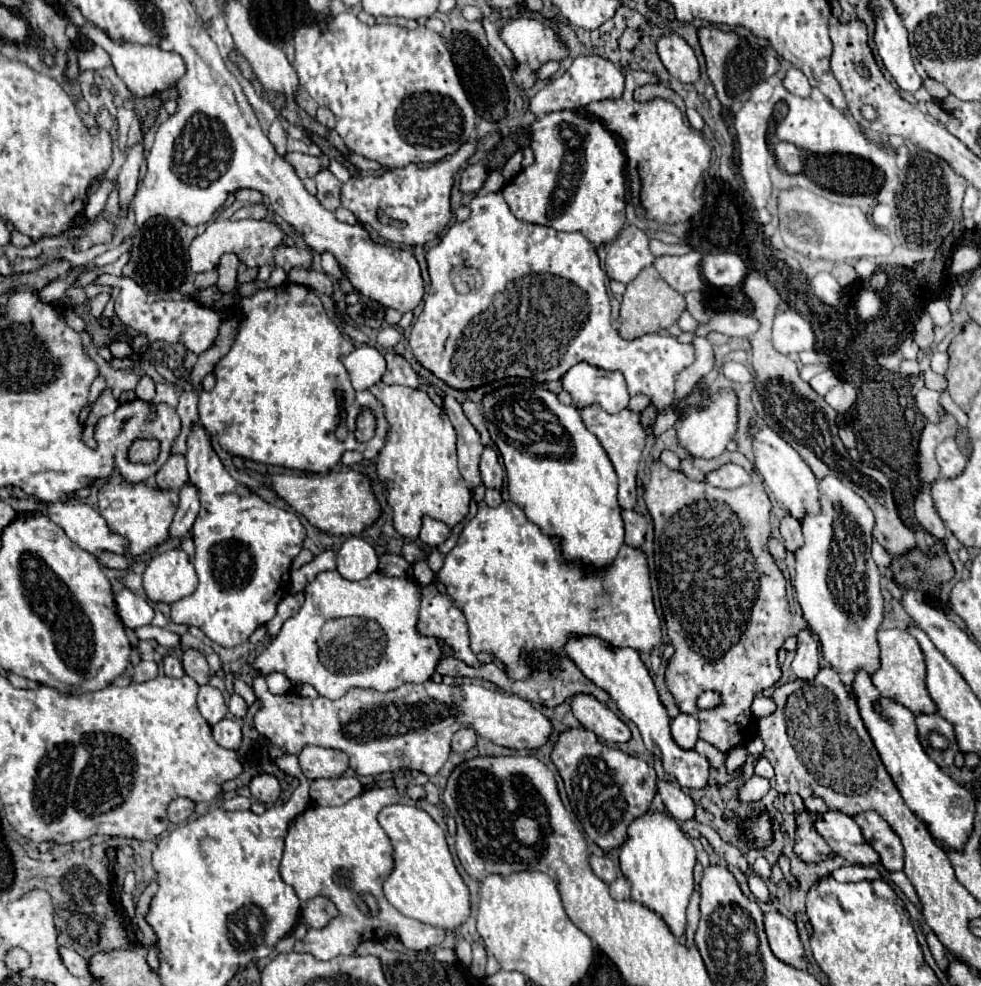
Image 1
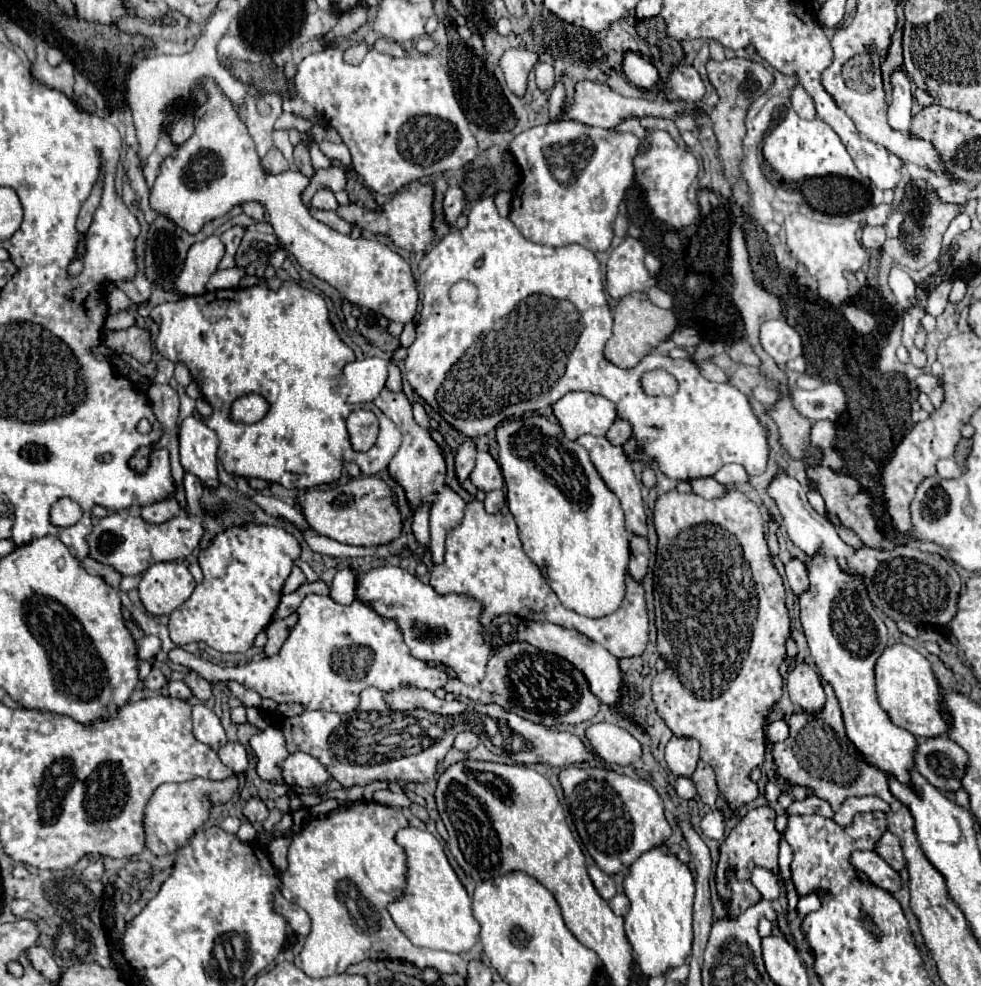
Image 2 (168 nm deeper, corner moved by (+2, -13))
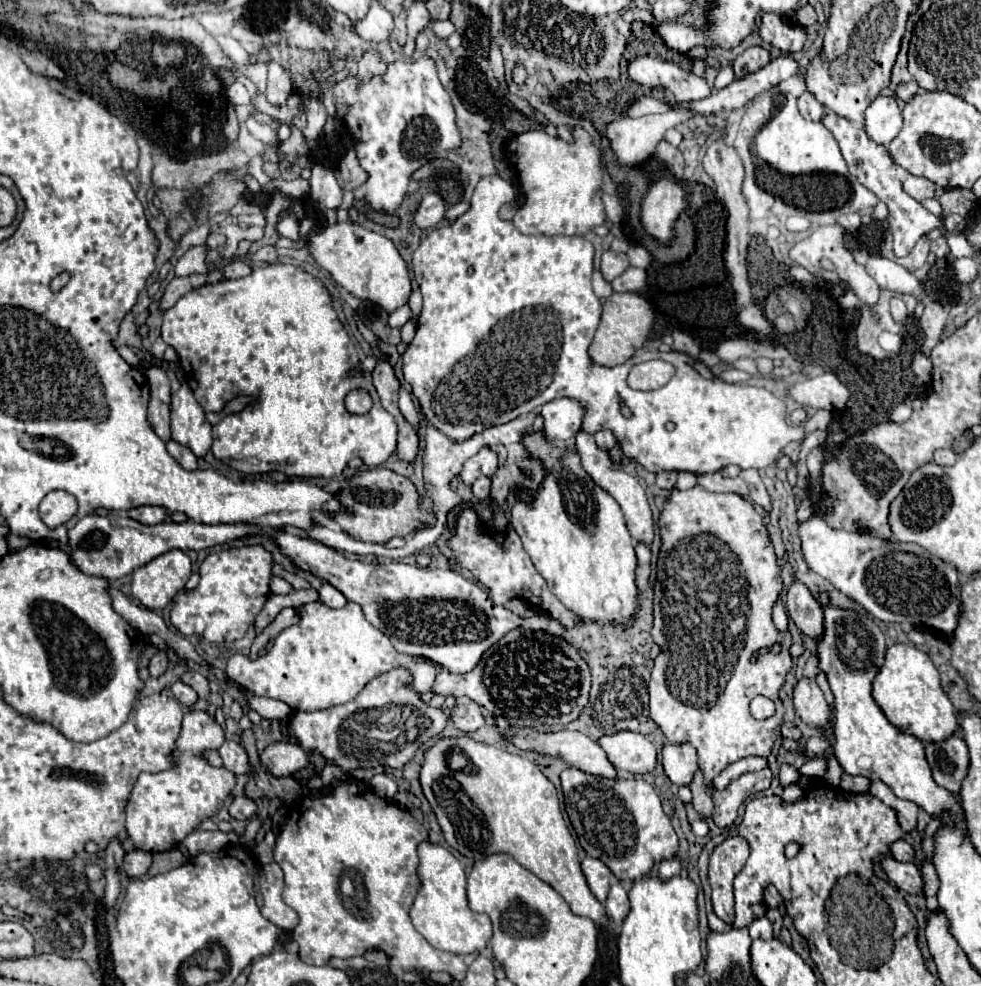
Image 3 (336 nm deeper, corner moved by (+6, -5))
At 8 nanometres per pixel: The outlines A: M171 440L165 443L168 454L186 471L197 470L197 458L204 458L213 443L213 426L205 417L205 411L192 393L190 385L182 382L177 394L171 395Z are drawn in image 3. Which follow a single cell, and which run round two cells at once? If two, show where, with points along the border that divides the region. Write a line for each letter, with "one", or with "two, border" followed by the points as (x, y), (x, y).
A: two, border (171, 440), (173, 439), (185, 445), (197, 457)

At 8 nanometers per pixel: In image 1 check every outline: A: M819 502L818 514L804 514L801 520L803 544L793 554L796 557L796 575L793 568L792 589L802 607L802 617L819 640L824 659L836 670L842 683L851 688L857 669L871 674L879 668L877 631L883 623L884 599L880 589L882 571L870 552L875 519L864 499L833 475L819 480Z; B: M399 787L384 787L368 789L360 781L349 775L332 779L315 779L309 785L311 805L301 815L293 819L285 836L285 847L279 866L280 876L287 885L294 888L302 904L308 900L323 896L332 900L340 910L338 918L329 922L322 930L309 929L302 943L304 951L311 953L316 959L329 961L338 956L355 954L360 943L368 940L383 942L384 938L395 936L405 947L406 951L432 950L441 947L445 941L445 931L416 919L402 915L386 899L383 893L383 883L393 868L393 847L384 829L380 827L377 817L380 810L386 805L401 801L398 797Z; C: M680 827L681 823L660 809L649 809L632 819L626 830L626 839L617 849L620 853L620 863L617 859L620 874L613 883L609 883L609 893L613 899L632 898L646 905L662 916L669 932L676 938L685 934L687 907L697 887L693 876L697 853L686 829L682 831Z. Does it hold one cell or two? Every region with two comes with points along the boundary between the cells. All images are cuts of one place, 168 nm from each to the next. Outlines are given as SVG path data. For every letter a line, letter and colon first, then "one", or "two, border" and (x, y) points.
A: one
B: two, border (365, 787), (361, 792), (343, 804), (326, 806), (311, 804)
C: two, border (619, 874), (629, 882), (631, 897)

